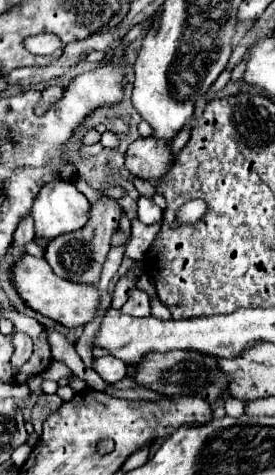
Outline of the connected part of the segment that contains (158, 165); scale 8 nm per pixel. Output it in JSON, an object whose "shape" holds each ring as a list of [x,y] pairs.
{"shape":[[[140,137],[126,151],[126,169],[140,179],[156,181],[160,179],[174,161],[172,147],[168,141],[158,141],[156,137]]]}

